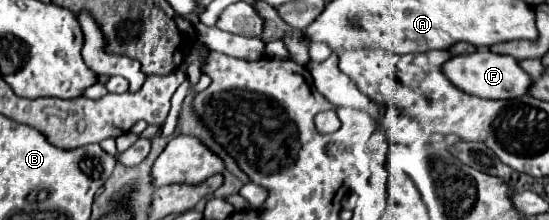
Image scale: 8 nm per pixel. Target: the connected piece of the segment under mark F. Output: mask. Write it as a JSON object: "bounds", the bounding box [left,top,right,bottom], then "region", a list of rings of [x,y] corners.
{"bounds":[442,47,532,100],"region":[[[487,47],[478,49],[472,54],[452,56],[448,62],[442,64],[442,72],[446,72],[446,78],[450,78],[450,82],[454,86],[458,86],[466,94],[474,94],[480,98],[502,98],[502,100],[506,100],[506,98],[518,98],[518,96],[526,94],[532,80],[518,66],[518,62],[512,56],[494,54]]]}

